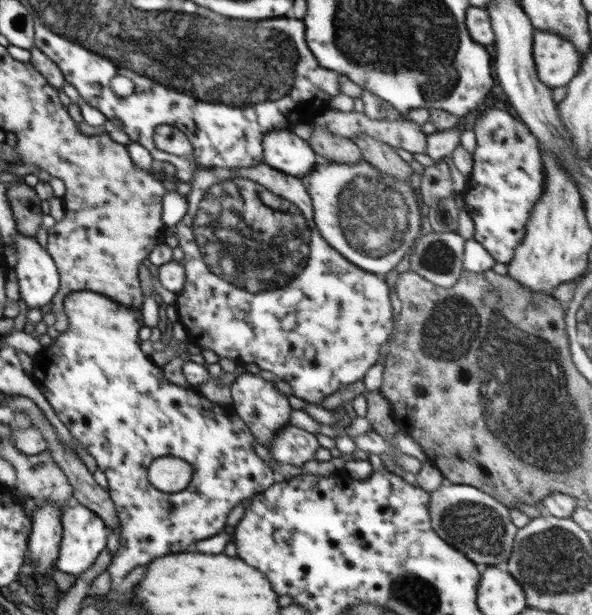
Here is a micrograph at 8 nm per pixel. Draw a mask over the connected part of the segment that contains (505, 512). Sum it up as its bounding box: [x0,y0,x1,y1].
[428,482,518,567]

